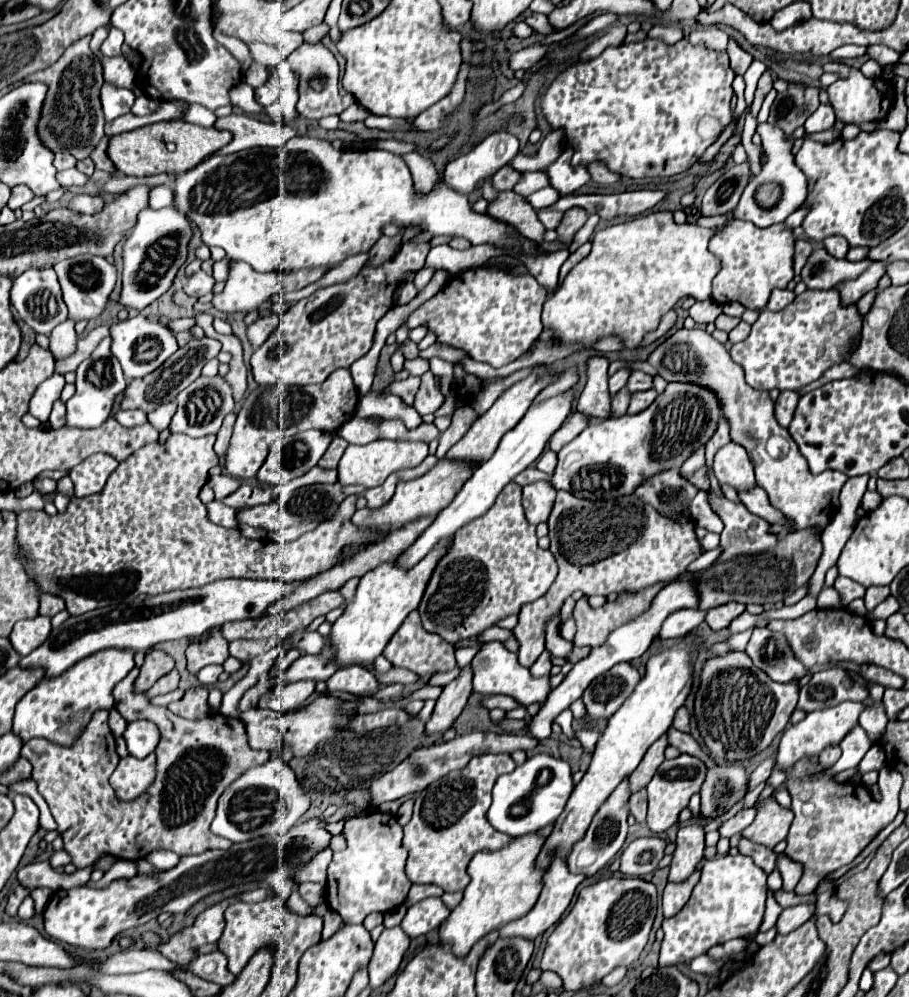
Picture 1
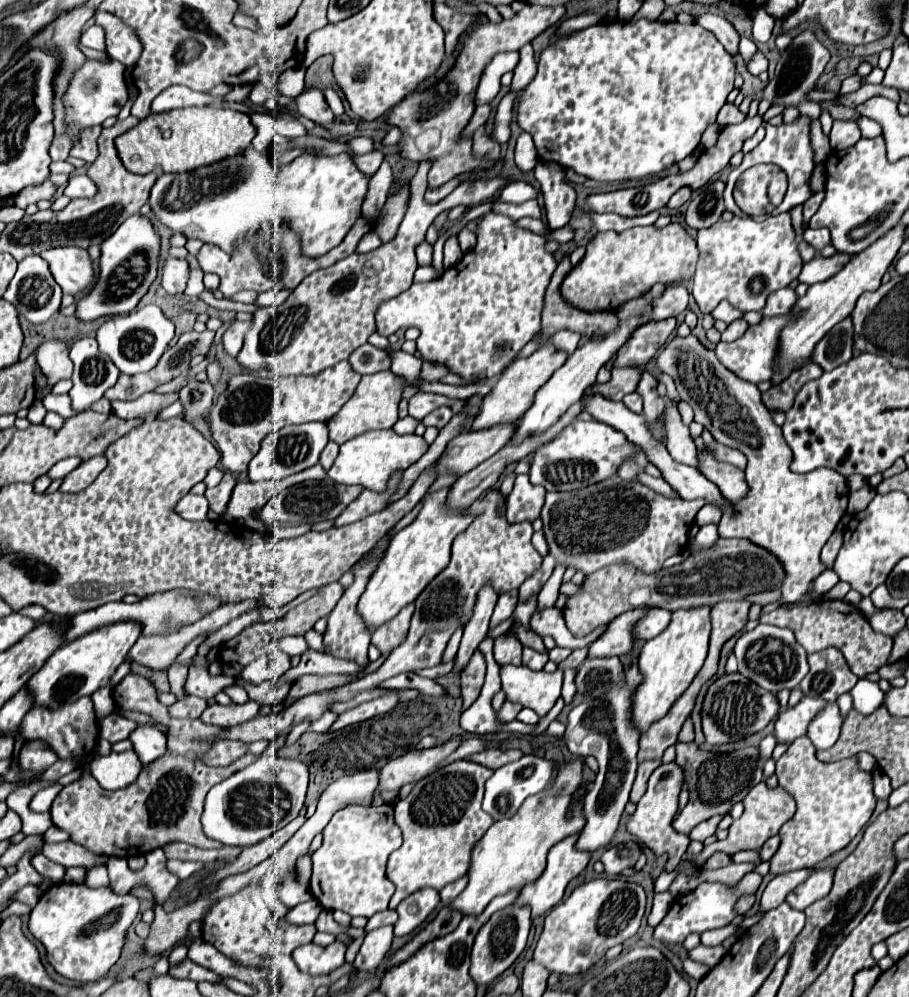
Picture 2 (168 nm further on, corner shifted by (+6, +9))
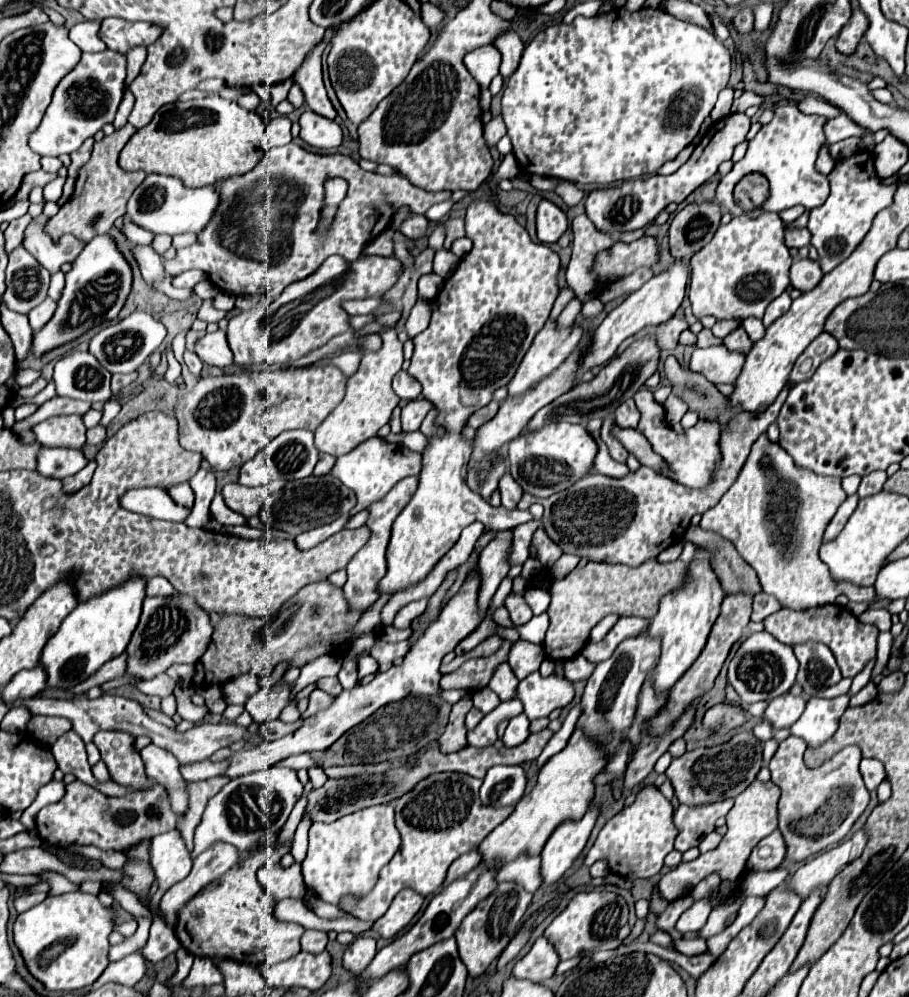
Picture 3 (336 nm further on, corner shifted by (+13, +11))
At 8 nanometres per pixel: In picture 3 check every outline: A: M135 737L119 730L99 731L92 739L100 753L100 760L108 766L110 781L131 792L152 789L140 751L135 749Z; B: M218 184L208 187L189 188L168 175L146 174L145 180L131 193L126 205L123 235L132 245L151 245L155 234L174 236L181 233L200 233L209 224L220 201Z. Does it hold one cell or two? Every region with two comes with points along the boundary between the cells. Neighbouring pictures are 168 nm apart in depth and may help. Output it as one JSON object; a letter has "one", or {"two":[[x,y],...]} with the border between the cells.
{"A":"one","B":{"two":[[127,218],[141,227],[154,234]]}}

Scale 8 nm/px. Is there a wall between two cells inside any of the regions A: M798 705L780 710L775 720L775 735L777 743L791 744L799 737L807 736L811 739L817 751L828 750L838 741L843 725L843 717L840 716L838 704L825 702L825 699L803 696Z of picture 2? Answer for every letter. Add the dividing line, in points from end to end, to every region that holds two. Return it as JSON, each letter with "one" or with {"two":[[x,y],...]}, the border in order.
{"A":{"two":[[828,702],[808,724],[807,735]]}}

